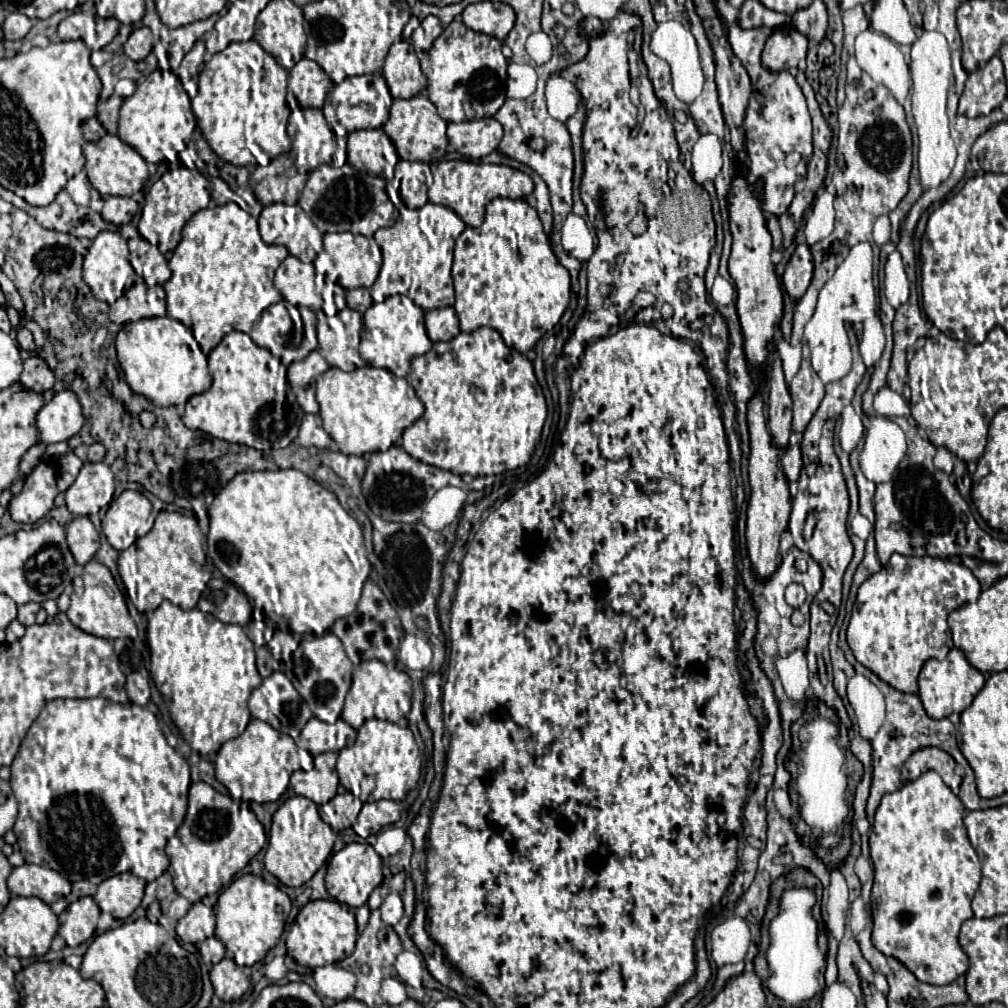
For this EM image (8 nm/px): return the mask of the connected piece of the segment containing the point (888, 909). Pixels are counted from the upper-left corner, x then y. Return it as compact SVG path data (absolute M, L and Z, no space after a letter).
M926 771L916 781L882 797L869 835L874 863L872 887L872 943L878 951L898 959L928 985L948 985L968 971L968 957L958 943L960 925L972 917L970 901L980 885L980 859L972 849L962 817L966 809L938 773Z

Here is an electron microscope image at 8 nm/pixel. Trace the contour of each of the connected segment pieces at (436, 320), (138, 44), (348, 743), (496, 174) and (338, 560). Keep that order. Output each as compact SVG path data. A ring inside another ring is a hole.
M438 307L426 311L426 331L430 341L448 341L460 333L460 321L454 307Z
M138 27L130 33L128 41L124 43L124 53L134 61L142 61L152 51L152 47L154 47L152 31L148 27Z
M312 717L300 733L300 747L310 751L310 755L320 755L324 751L338 753L344 747L352 747L356 741L356 731L343 719L336 723L324 723Z
M466 159L456 161L440 161L434 171L434 183L428 189L428 199L432 203L450 207L468 227L478 227L484 219L484 207L494 197L508 199L524 199L534 189L532 179L508 165L490 165L490 163L474 163Z
M278 469L278 471L246 471L246 473L238 473L212 501L212 507L208 509L210 515L210 531L208 531L208 555L212 557L214 565L222 571L222 575L226 579L230 579L236 587L240 587L248 599L254 605L254 619L258 619L258 613L262 613L264 617L272 617L272 615L280 615L288 621L288 629L292 633L298 635L324 635L326 631L332 629L332 623L336 619L342 619L344 615L352 615L352 611L358 605L360 593L362 593L362 585L368 579L370 573L370 561L366 555L366 547L362 527L358 525L358 521L354 517L350 517L346 513L346 509L338 503L336 495L322 487L320 483L316 483L314 479L310 479L308 475L304 475L298 469Z

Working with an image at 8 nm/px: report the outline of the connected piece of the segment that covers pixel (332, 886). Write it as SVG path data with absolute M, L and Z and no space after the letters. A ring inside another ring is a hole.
M350 843L342 851L334 853L328 861L326 889L338 903L344 903L348 907L362 907L368 901L368 895L380 883L382 883L382 859L368 843Z

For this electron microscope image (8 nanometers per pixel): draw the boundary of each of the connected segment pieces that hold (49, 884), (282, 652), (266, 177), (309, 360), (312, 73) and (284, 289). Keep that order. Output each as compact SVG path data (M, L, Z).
M24 863L22 867L12 869L8 889L20 897L38 897L50 905L70 893L70 881L50 867Z
M275 631L273 638L267 643L273 657L281 662L290 660L293 652L298 648L299 642L289 631Z
M288 155L272 159L268 167L256 167L250 175L250 187L262 205L296 203L302 185L296 181L296 167Z
M312 351L306 359L295 361L288 366L287 381L296 395L297 403L306 413L318 413L318 401L314 397L314 381L328 369L328 363L318 351Z
M302 57L292 71L288 73L288 87L294 91L302 107L320 107L326 101L328 91L332 89L332 79L324 69L306 57Z
M288 255L276 269L274 287L282 293L284 301L296 307L306 305L314 311L322 307L322 295L314 285L314 265L302 263L294 255Z

